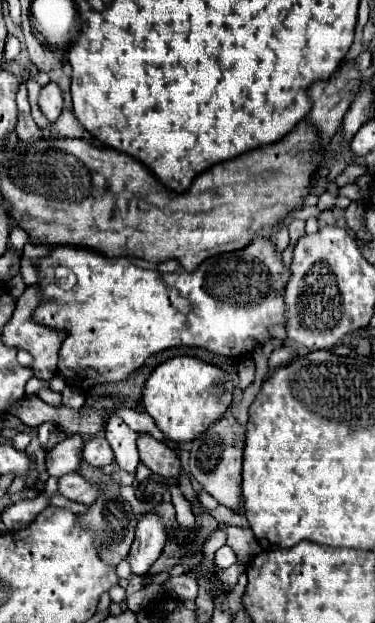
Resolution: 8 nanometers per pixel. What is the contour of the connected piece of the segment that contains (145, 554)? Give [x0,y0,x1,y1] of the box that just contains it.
[129,514,167,576]

